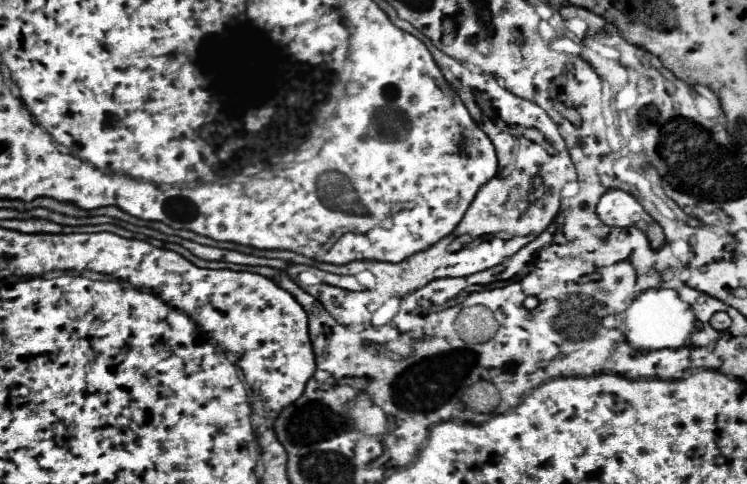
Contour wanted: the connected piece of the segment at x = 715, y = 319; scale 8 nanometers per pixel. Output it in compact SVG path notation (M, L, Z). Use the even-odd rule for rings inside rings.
M716 312L712 318L710 318L710 324L714 330L728 330L730 326L730 316L726 312Z

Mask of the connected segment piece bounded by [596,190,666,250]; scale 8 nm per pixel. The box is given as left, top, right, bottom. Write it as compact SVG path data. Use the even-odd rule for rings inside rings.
M622 190L606 192L598 202L596 214L608 226L626 228L634 223L636 228L644 230L646 238L650 240L650 248L654 250L666 244L662 226L640 206L640 202L632 194L626 194Z

